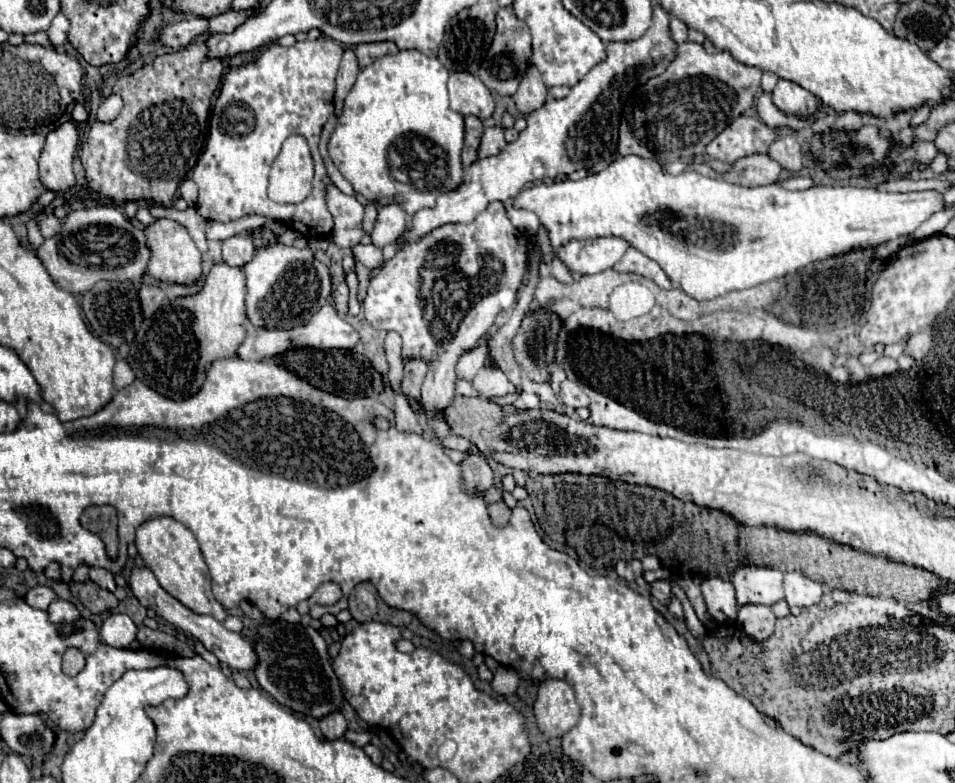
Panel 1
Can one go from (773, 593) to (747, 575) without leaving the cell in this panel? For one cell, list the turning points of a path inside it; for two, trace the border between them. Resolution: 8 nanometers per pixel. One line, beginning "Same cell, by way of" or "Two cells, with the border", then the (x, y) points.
Same cell, by way of (760, 586)

